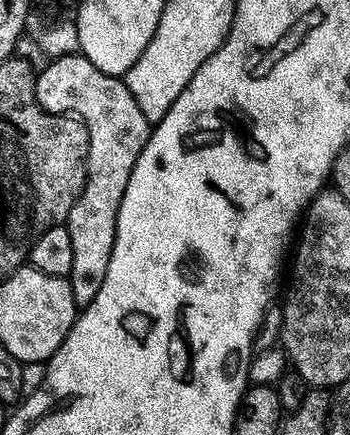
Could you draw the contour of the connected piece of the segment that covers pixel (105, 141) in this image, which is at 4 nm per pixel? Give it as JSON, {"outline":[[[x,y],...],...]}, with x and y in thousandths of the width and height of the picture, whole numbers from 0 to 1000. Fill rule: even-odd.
{"outline":[[[183,124],[129,145],[131,152],[111,161],[100,179],[106,234],[140,262],[206,257],[263,313],[243,432],[203,478],[191,513],[203,543],[197,657],[220,706],[240,708],[271,690],[271,680],[283,680],[283,662],[294,662],[294,634],[306,634],[306,607],[329,561],[334,490],[357,425],[414,320],[426,315],[431,283],[414,274],[409,257],[397,257],[397,239],[386,239],[354,186],[320,170],[283,166],[283,156],[246,138],[240,124]]]}

